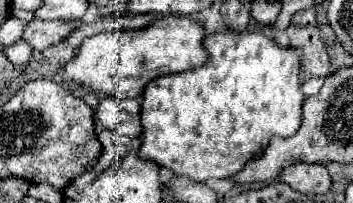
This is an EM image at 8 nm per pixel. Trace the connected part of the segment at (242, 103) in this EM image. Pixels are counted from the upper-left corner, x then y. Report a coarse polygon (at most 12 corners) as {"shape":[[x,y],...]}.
{"shape":[[205,36],[151,80],[141,156],[229,178],[293,136],[301,50]]}

